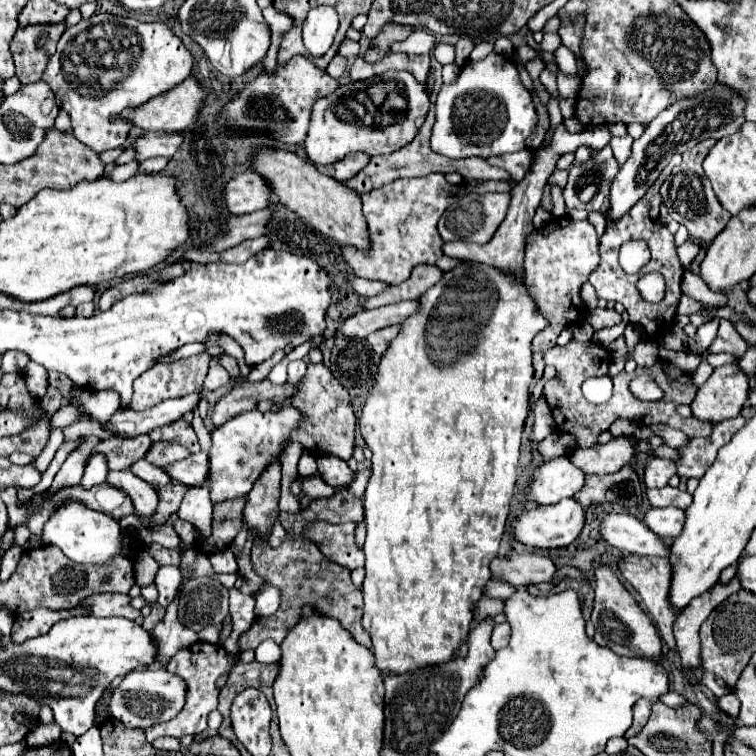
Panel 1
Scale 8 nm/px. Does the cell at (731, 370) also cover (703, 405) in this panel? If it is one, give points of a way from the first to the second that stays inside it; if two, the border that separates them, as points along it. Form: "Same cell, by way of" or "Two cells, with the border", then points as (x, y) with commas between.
Same cell, by way of (716, 377)

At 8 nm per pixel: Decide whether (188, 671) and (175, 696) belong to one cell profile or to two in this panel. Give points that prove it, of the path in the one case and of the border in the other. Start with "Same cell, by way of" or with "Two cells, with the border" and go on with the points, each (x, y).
Two cells, with the border (144, 730), (151, 728), (151, 725), (155, 725), (155, 723), (174, 719), (185, 706), (186, 683), (178, 675), (169, 673), (166, 668)

